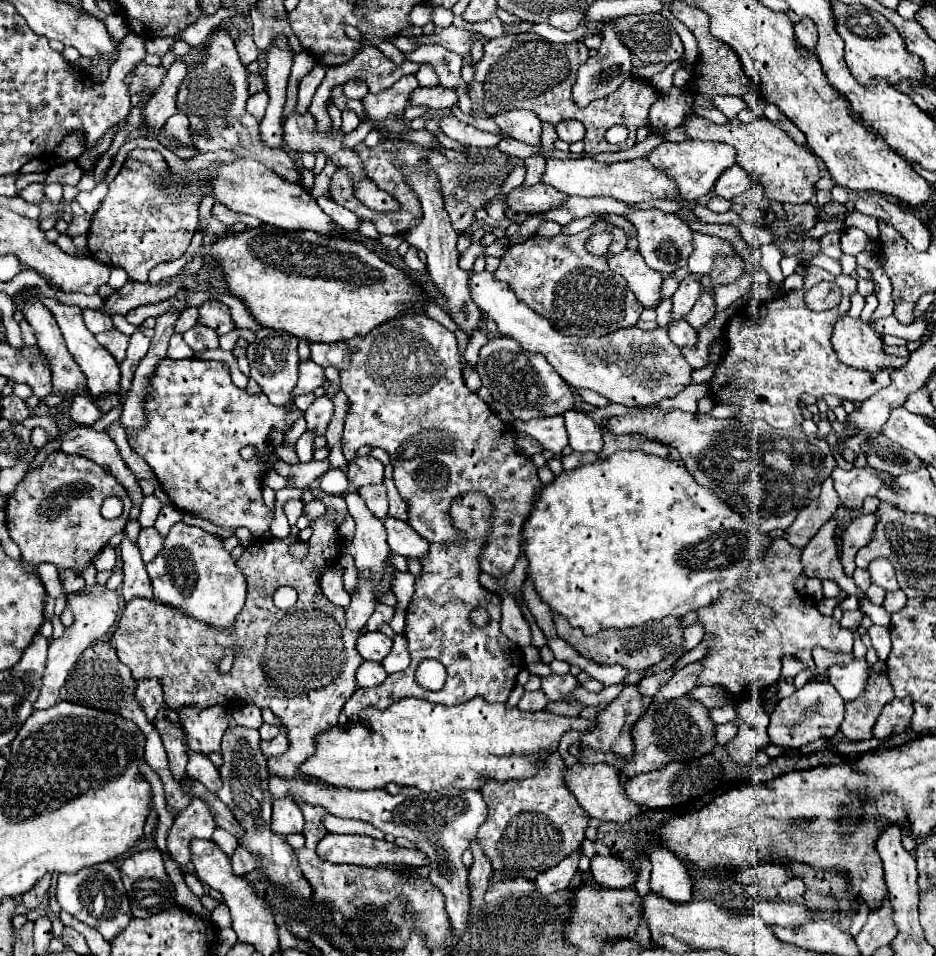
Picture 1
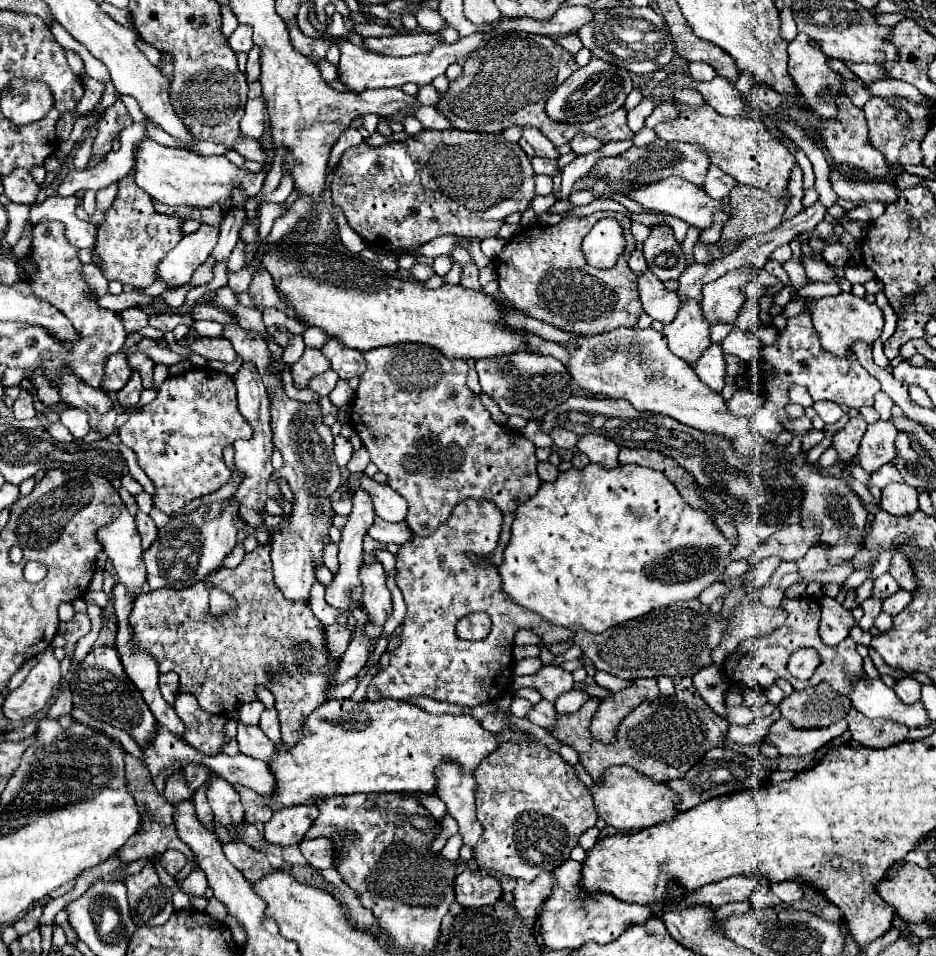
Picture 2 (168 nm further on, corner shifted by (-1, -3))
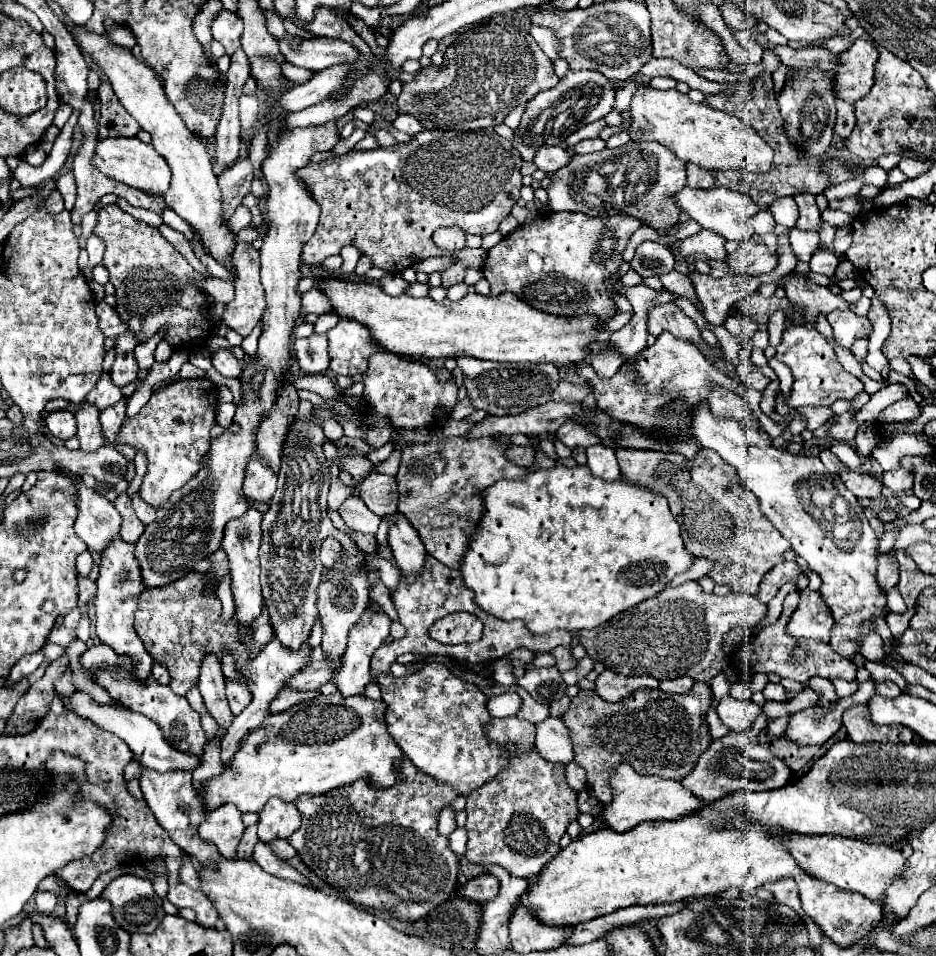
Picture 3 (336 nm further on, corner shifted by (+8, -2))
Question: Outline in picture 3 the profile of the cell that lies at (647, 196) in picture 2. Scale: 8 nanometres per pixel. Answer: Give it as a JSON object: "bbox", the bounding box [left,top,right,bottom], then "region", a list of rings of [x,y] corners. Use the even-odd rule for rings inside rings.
{"bbox":[674,186,761,242],"region":[[[686,186],[674,196],[674,200],[676,200],[676,206],[686,210],[688,216],[692,220],[696,220],[702,228],[712,230],[712,232],[724,236],[726,240],[738,240],[738,242],[750,236],[750,234],[744,234],[746,218],[750,218],[750,216],[757,214],[761,210],[759,205],[754,200],[750,200],[748,196],[732,192],[732,190],[726,190],[726,188],[694,190],[694,188]]]}

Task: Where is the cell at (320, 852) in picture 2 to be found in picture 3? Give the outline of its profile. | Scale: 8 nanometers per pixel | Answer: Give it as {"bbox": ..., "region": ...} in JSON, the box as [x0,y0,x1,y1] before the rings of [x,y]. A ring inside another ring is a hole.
{"bbox":[268,840,296,860],"region":[[[274,840],[274,842],[270,842],[268,846],[270,846],[270,850],[272,850],[278,858],[282,858],[282,860],[290,860],[290,858],[296,856],[296,850],[294,850],[286,840]]]}

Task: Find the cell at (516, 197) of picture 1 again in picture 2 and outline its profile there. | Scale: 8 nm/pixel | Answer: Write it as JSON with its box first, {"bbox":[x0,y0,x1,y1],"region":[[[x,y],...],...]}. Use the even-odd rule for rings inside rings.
{"bbox":[331,129,535,253],"region":[[[461,129],[421,131],[407,141],[391,141],[381,147],[367,143],[347,149],[331,179],[331,199],[343,209],[349,225],[371,247],[403,253],[439,235],[455,233],[461,237],[493,237],[503,219],[515,211],[531,207],[535,197],[533,167],[517,143],[507,143],[503,135],[473,133]]]}

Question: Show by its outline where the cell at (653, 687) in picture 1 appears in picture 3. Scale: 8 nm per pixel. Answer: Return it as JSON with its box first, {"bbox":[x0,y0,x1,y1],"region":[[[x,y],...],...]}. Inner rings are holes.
{"bbox":[660,678,694,694],"region":[[[674,678],[674,680],[662,680],[660,682],[660,690],[664,692],[678,692],[678,694],[686,694],[690,692],[690,688],[694,686],[692,678]]]}

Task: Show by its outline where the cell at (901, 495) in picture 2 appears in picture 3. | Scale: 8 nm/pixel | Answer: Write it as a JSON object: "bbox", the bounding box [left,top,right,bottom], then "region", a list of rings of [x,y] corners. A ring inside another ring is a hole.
{"bbox":[840,468,882,498],"region":[[[842,468],[840,480],[856,498],[880,498],[882,496],[882,484],[868,474],[858,474],[850,468]]]}

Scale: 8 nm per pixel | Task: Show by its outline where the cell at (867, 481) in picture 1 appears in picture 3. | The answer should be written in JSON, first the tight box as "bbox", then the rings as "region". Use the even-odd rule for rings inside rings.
{"bbox":[880,468,914,492],"region":[[[896,468],[892,472],[884,472],[880,476],[882,484],[888,486],[892,492],[906,492],[914,486],[914,476],[910,470],[904,470],[904,468]]]}

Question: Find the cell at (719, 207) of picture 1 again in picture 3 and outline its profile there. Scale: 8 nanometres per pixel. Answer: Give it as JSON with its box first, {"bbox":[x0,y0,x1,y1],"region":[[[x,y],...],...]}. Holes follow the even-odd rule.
{"bbox":[709,260,730,278],"region":[[[709,260],[711,268],[710,275],[714,278],[721,278],[730,273],[729,267],[726,262],[720,260]]]}

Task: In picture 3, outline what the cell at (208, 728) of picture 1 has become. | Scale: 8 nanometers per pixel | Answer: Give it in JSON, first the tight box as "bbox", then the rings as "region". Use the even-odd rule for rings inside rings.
{"bbox":[80,644,206,756],"region":[[[108,644],[90,646],[80,656],[80,666],[84,668],[84,672],[94,674],[94,680],[110,694],[110,698],[114,698],[114,702],[120,702],[124,708],[154,720],[162,728],[166,740],[174,744],[174,748],[178,748],[180,752],[202,756],[206,734],[200,724],[200,714],[192,710],[192,706],[184,696],[176,696],[170,686],[162,686],[156,680],[150,680],[148,684],[138,684],[134,676],[130,676],[130,668],[134,668],[132,660],[128,660],[128,656],[118,656],[118,652],[114,652]]]}

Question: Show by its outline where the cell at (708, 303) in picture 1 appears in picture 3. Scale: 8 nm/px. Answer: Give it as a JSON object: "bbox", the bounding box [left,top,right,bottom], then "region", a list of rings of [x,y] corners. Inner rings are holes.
{"bbox":[728,240,778,274],"region":[[[754,240],[740,242],[738,250],[728,256],[728,264],[732,274],[768,274],[776,268],[778,256],[766,246]]]}

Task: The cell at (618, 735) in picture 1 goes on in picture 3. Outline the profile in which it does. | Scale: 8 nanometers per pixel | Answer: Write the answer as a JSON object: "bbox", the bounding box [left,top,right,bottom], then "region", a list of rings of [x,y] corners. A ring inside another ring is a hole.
{"bbox":[596,670,658,702],"region":[[[604,670],[596,678],[596,694],[608,702],[618,702],[638,688],[658,688],[658,680],[652,676],[618,676],[610,670]]]}

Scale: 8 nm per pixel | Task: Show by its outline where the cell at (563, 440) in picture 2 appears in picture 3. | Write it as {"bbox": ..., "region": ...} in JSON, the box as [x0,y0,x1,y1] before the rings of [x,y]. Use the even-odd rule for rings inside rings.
{"bbox":[556,420,600,448],"region":[[[566,420],[566,424],[562,424],[562,428],[558,428],[556,436],[568,448],[576,448],[576,446],[588,448],[588,446],[594,446],[594,444],[600,442],[598,436],[590,434],[582,424],[578,424],[574,420]]]}

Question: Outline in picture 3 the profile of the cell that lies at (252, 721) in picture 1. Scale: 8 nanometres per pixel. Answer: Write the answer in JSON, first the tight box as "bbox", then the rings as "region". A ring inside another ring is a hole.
{"bbox":[226,678,250,716],"region":[[[226,678],[226,698],[234,716],[238,716],[250,704],[250,692],[246,690],[246,686],[232,678]]]}

